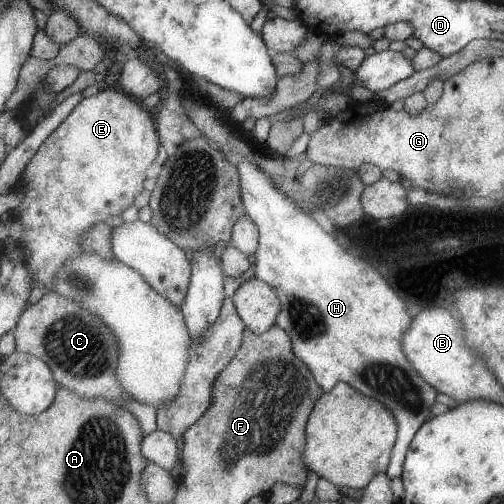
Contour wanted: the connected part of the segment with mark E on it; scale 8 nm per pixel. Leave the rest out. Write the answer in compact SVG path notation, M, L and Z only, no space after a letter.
M107 88L96 96L84 98L68 120L46 139L46 144L26 168L22 184L14 188L14 192L24 196L16 213L26 229L21 241L32 286L45 284L50 292L54 291L62 266L84 251L83 233L88 234L88 230L112 216L121 216L128 206L133 205L138 192L144 190L146 170L154 162L162 143L158 133L150 112L140 102L134 102L134 98L122 89Z

